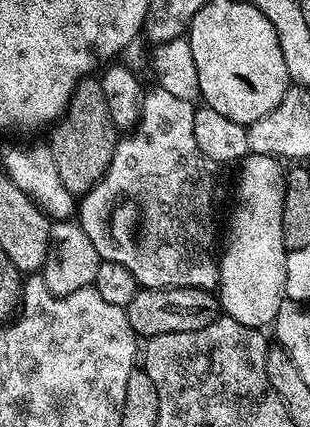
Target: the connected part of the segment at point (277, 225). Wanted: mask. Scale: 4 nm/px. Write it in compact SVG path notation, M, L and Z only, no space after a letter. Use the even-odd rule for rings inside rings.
M250 153L240 160L237 169L237 195L240 202L227 221L225 243L223 245L222 242L217 261L217 298L222 312L228 318L263 329L274 322L286 294L287 250L283 231L286 172L276 156Z

